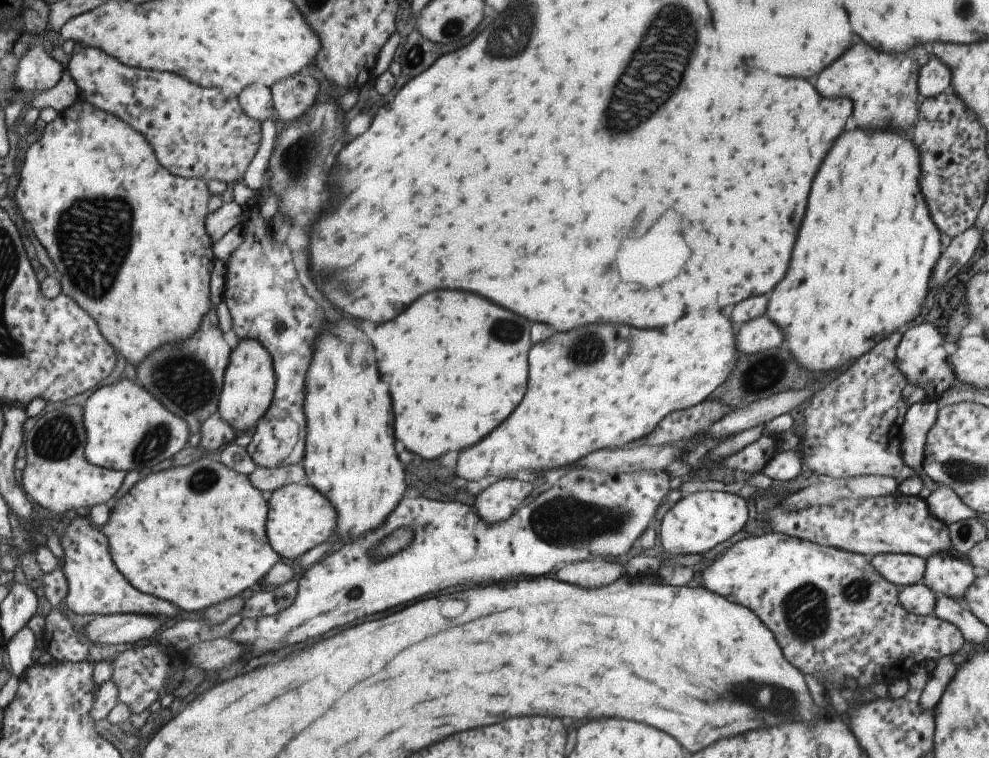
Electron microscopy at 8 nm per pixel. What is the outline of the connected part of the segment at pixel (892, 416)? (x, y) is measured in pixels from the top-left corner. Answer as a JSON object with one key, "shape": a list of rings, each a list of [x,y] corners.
{"shape":[[[901,331],[895,334],[891,332],[889,338],[885,336],[865,356],[855,360],[849,370],[835,373],[831,378],[824,378],[823,386],[811,396],[811,402],[803,410],[804,431],[798,440],[796,450],[813,474],[843,479],[867,475],[891,478],[901,476],[899,470],[904,464],[899,448],[899,428],[908,406],[901,398],[901,390],[906,385],[905,378],[901,376],[901,372],[897,372],[895,364],[895,348],[899,340]]]}

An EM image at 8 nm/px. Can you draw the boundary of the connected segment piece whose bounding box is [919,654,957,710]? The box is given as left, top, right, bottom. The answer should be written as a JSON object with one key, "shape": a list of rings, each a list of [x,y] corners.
{"shape":[[[945,654],[945,656],[937,659],[937,664],[930,672],[929,678],[919,695],[919,706],[923,710],[931,710],[937,704],[946,684],[952,678],[955,670],[957,670],[957,665],[951,661],[949,654]]]}

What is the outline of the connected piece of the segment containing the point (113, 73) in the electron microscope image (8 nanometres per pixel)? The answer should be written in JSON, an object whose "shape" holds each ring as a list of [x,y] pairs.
{"shape":[[[87,46],[75,48],[65,70],[75,81],[80,98],[91,106],[117,116],[119,120],[125,120],[133,130],[141,132],[153,148],[157,162],[173,176],[196,178],[203,182],[218,180],[223,184],[237,183],[258,149],[260,123],[245,116],[235,94],[223,88],[199,88],[169,72],[147,72],[141,68],[131,68],[107,56],[99,48]]]}

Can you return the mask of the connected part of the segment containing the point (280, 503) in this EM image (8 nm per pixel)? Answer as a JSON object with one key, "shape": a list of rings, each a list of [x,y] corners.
{"shape":[[[301,483],[286,484],[274,490],[266,502],[265,536],[273,552],[285,562],[295,563],[309,548],[325,542],[335,528],[333,508],[319,492],[309,486],[305,488]]]}

